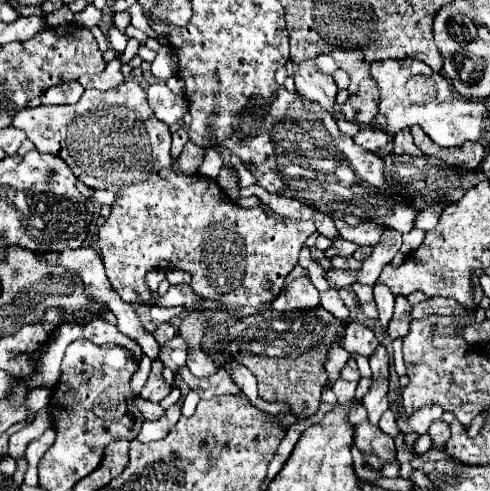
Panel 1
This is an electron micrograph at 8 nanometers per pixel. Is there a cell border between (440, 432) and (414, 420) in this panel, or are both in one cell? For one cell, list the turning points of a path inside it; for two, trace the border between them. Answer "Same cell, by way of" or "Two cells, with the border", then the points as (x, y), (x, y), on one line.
Two cells, with the border (428, 434), (429, 428), (433, 425), (433, 422), (436, 422), (437, 420), (441, 419)

